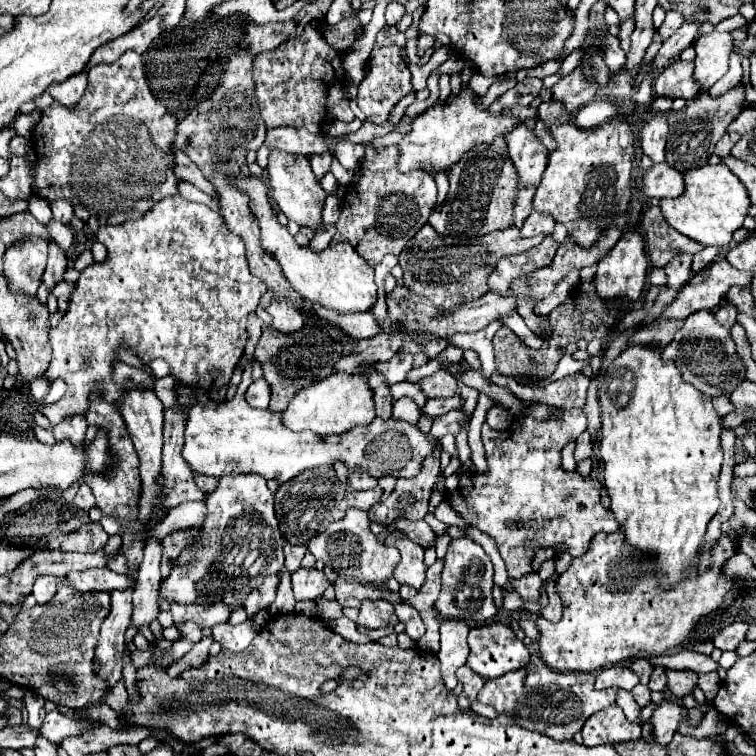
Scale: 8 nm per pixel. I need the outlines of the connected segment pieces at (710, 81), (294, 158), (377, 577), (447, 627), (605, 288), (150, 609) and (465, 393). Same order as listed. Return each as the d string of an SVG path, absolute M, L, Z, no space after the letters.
M711 32L699 36L693 48L697 52L693 80L699 84L699 88L711 88L727 72L733 38L729 32Z
M271 152L269 156L269 184L273 190L273 198L279 206L279 210L289 218L295 220L299 226L307 226L313 232L319 232L323 228L323 204L327 198L327 192L321 188L321 184L317 182L309 158L301 156L301 154L287 154L287 152Z
M351 508L347 510L343 520L329 524L325 532L317 534L309 542L309 552L325 566L329 566L339 578L359 580L361 584L371 584L371 586L385 586L387 580L393 576L395 566L399 564L399 550L387 546L385 542L379 542L379 538L371 532L369 526L371 522L367 512Z
M463 620L441 622L441 648L437 652L437 658L441 662L441 676L447 690L453 690L457 686L455 670L463 666L469 656L467 634L469 626Z
M625 232L619 242L609 250L607 256L603 256L597 264L597 274L595 274L595 288L597 294L607 300L607 298L629 298L629 300L639 300L645 280L647 280L647 268L649 260L645 254L645 244L643 236L637 232Z
M147 540L145 544L145 556L143 564L139 564L137 572L137 584L133 588L133 616L131 624L137 626L149 626L157 614L159 614L159 582L161 582L161 548L157 540Z
M459 384L459 394L461 394L461 398L465 400L465 404L463 404L463 410L465 410L467 414L471 414L471 412L473 412L473 406L477 404L479 392L475 392L473 388L467 388L467 386Z

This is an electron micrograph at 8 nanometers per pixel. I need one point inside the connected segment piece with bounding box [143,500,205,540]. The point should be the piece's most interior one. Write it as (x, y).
(189, 514)

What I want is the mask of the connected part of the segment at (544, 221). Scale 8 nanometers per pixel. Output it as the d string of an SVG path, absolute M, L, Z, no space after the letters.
M531 212L531 214L527 216L527 220L523 222L521 236L523 236L523 238L533 238L533 236L537 236L537 234L551 236L551 234L553 234L553 228L555 228L555 220L551 220L551 216L541 214L541 212Z

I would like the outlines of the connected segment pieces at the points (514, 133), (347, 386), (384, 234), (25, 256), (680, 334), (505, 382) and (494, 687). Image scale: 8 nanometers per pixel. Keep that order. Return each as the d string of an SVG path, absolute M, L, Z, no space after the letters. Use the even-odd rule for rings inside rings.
M517 124L511 132L507 132L505 142L509 158L519 174L517 188L537 188L541 184L541 174L547 166L547 148L523 124Z
M335 372L325 380L315 382L309 388L303 388L295 394L287 410L283 412L283 424L291 430L311 430L319 436L341 434L349 428L361 424L367 426L375 418L375 402L371 400L371 388L367 380L359 374Z
M381 148L377 156L369 160L363 170L359 184L355 186L355 196L343 200L341 216L335 224L337 232L331 244L347 240L371 266L379 264L385 254L399 254L405 244L427 224L429 214L437 204L437 186L433 176L421 170L409 176L395 168L397 148Z
M29 238L15 242L5 252L5 276L11 292L35 296L41 284L41 276L47 260L47 242L41 238Z
M707 310L693 312L683 320L683 326L677 330L673 342L663 348L663 360L675 360L675 364L679 364L679 370L683 372L683 380L693 384L707 396L729 396L743 382L727 378L741 372L743 364L735 356L735 344L731 340L731 334L723 326L719 326L713 314L709 314Z
M495 371L491 380L514 393L525 402L543 402L549 406L585 406L585 392L589 386L589 378L583 374L565 376L557 382L549 382L547 386L533 388L533 386L521 386L514 378L503 376Z
M525 640L527 648L531 650L535 668L519 668L515 672L507 672L505 676L499 676L495 680L487 680L481 692L477 694L477 700L483 704L491 704L497 712L511 714L515 718L515 724L523 726L525 730L535 730L551 736L553 740L573 740L575 732L579 732L585 724L585 720L595 714L597 710L603 710L605 706L615 702L617 688L607 690L595 690L593 682L595 676L587 672L555 672L543 664L543 660L537 654L537 646L531 640ZM535 674L535 684L529 676Z

